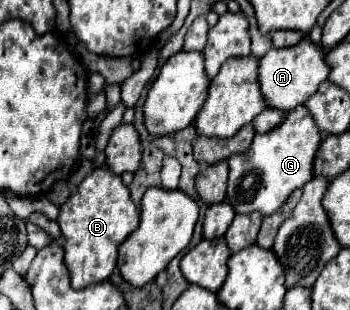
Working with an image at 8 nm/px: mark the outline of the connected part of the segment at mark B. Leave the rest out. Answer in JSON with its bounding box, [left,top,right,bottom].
[58,168,140,290]

